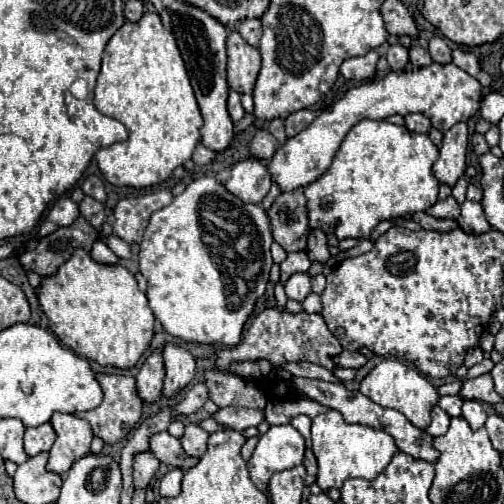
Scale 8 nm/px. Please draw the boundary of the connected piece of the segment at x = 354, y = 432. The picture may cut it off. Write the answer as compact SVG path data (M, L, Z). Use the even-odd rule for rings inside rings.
M328 410L312 420L312 450L318 460L318 486L322 492L340 488L348 478L374 480L398 452L390 434L372 426L348 424L338 410Z

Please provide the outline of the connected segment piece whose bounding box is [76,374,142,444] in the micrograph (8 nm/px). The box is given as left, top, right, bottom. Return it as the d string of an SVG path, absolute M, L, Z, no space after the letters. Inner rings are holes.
M98 374L98 380L102 384L104 390L104 400L98 408L90 410L90 412L76 412L78 418L84 418L90 422L92 432L96 436L100 436L106 444L114 444L122 438L126 438L126 434L136 426L136 422L142 416L142 400L136 392L136 378L134 376L126 376L126 374Z

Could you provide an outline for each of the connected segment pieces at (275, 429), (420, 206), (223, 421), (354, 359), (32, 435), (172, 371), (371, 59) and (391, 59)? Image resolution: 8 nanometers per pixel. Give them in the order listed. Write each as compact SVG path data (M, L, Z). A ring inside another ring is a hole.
M270 426L270 430L260 436L252 458L248 460L250 478L258 488L264 486L274 472L302 464L304 450L306 440L294 426Z
M362 120L348 136L342 140L330 168L312 184L304 186L304 196L310 210L310 228L322 228L324 232L334 232L338 240L356 238L366 240L374 226L382 220L394 216L408 216L414 212L424 212L438 202L438 178L434 176L432 164L438 158L438 148L426 134L416 134L404 126L390 124L386 120Z
M228 406L228 408L220 408L218 412L214 412L212 418L220 426L226 426L226 428L232 428L232 430L240 430L242 432L242 430L246 430L250 426L258 426L264 420L264 412L262 410Z
M344 350L338 360L334 360L338 366L344 366L344 368L360 368L368 362L368 358L362 354L362 352L350 352L350 350Z
M42 424L36 428L26 428L24 434L24 450L28 456L36 456L44 450L50 450L56 440L56 432L52 424Z
M178 344L164 346L164 366L166 366L166 380L164 380L166 396L174 396L194 378L194 368L196 368L194 356Z
M370 50L368 54L364 56L354 56L354 58L348 58L342 62L340 66L340 74L346 78L346 80L354 80L354 82L362 82L362 80L368 80L376 74L376 62L378 62L378 54L374 50Z
M392 44L386 52L386 58L388 58L388 64L390 64L390 70L404 70L406 64L408 64L408 48L404 48L402 44Z

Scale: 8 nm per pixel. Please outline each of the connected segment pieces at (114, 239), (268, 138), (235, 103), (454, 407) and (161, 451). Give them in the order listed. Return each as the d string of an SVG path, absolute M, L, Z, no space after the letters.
M110 236L108 240L104 240L110 248L112 248L112 252L118 256L118 258L130 258L132 254L130 254L130 244L126 244L124 240L120 240L118 236Z
M258 130L250 142L250 154L260 160L270 160L278 146L278 140L268 130Z
M230 92L230 98L228 98L228 112L230 112L230 118L234 120L234 124L238 124L242 118L244 118L244 108L240 104L240 94L238 92Z
M442 396L438 406L450 414L450 416L460 416L460 408L462 408L462 398L460 396Z
M158 432L150 438L150 450L154 452L154 456L158 456L160 462L164 464L170 464L174 468L190 468L198 462L198 458L188 458L184 452L182 452L182 446L180 446L180 440L170 436L168 432Z

